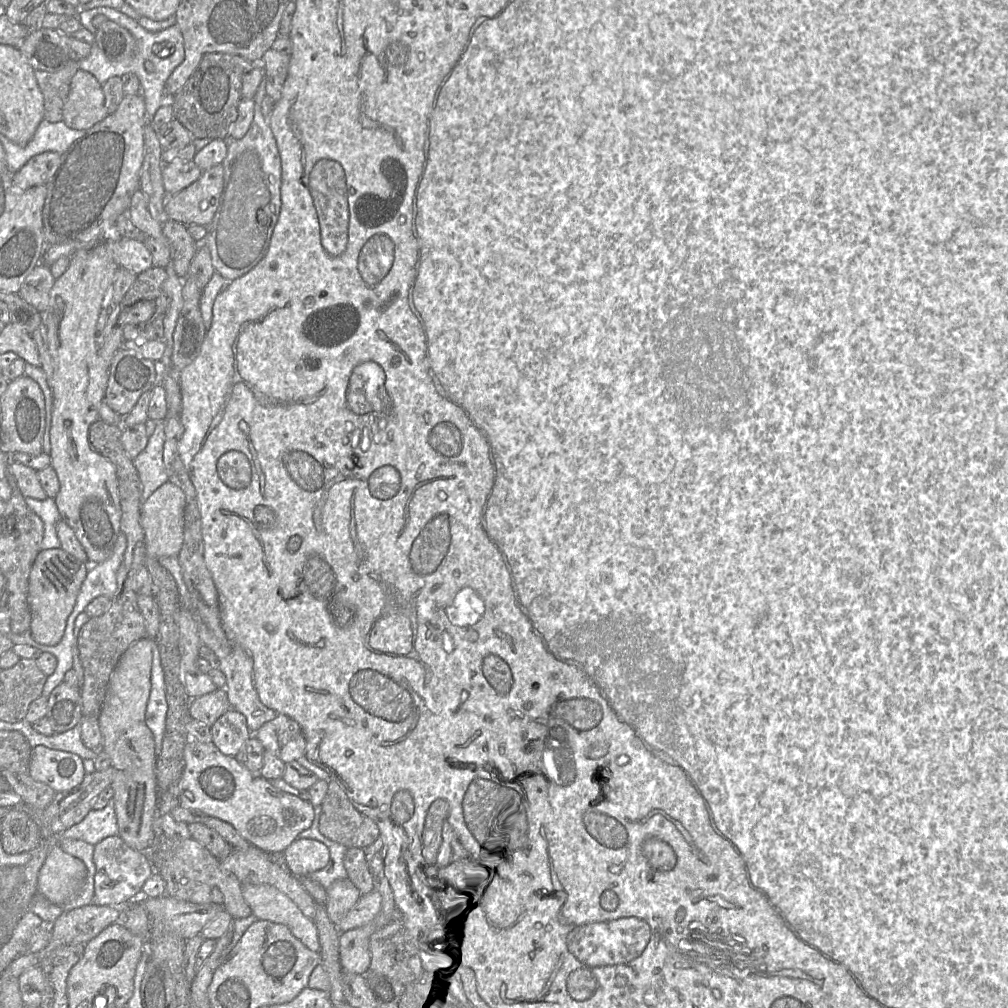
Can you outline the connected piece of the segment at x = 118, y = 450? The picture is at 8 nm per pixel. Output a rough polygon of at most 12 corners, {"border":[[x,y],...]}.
{"border":[[98,419],[89,428],[91,447],[116,468],[118,481],[140,485],[122,445],[122,425]]}

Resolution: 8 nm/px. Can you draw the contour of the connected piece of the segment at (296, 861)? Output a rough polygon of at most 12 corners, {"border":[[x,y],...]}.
{"border":[[310,838],[296,839],[283,854],[298,878],[323,869],[328,847]]}

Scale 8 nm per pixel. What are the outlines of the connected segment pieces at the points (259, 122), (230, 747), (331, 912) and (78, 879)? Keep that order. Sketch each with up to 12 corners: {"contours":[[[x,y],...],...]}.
{"contours":[[[262,113],[228,140],[204,243],[227,282],[265,257],[281,211],[281,159]],[[230,708],[211,727],[214,745],[236,757],[253,735]],[[348,879],[327,889],[326,911],[337,925],[362,896]],[[54,844],[38,893],[64,905],[77,895],[85,864]]]}

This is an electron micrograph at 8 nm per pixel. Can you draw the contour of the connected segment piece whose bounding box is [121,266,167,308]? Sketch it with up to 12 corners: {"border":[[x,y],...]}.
{"border":[[152,266],[137,275],[121,306],[162,295],[167,278],[163,267]]}

